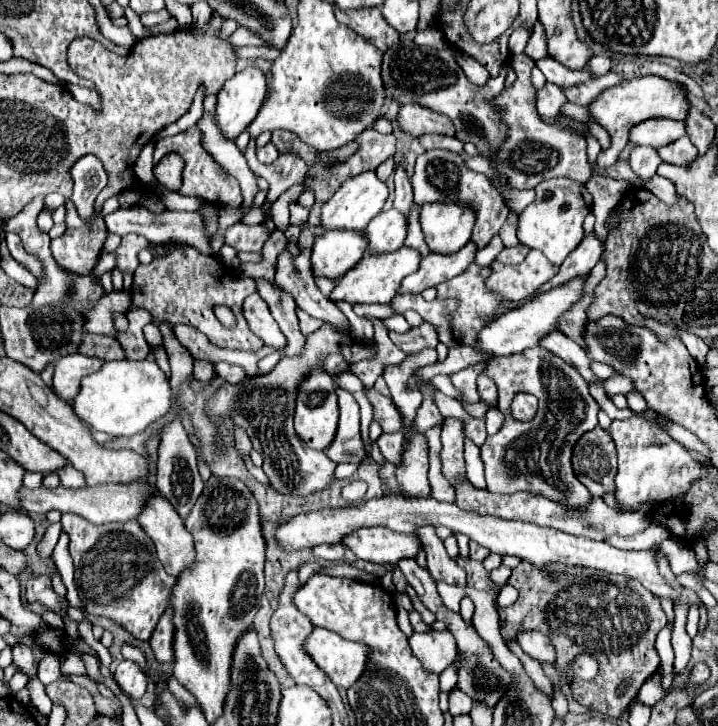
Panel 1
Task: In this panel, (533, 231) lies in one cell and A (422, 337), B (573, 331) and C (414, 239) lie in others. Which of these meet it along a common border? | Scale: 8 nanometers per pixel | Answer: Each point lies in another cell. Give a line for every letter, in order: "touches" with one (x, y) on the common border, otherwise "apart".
A: apart
B: apart
C: apart

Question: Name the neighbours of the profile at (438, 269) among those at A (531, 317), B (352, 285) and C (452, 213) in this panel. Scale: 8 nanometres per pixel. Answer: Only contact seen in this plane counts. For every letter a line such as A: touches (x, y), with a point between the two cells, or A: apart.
A: apart
B: touches (409, 274)
C: touches (449, 254)

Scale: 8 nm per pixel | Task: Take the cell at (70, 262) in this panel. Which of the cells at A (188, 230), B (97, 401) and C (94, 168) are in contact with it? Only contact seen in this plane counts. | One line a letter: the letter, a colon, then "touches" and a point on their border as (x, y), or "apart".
A: touches (105, 226)
B: apart
C: touches (79, 215)

